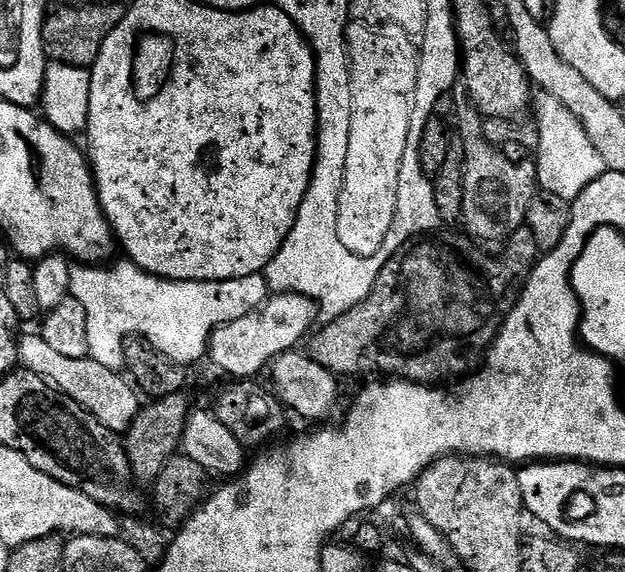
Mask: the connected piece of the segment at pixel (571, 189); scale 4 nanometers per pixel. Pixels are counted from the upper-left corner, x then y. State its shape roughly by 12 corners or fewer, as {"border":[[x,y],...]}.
{"border":[[565,106],[535,107],[541,191],[575,200],[606,167]]}

